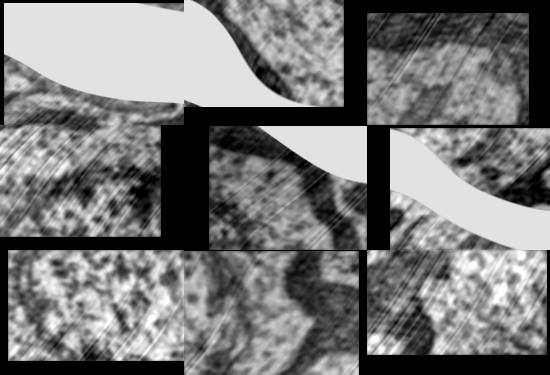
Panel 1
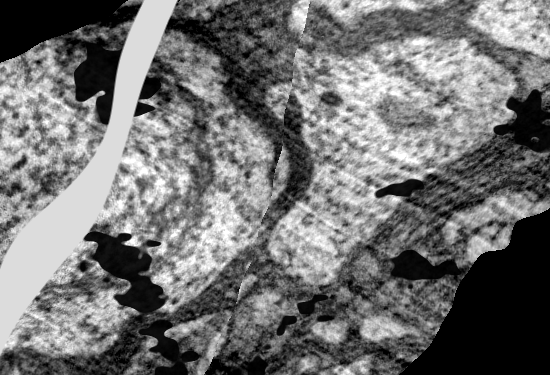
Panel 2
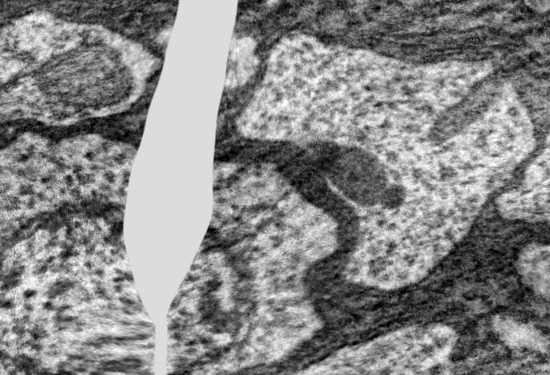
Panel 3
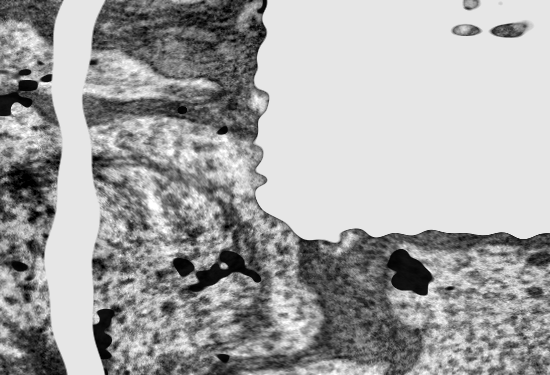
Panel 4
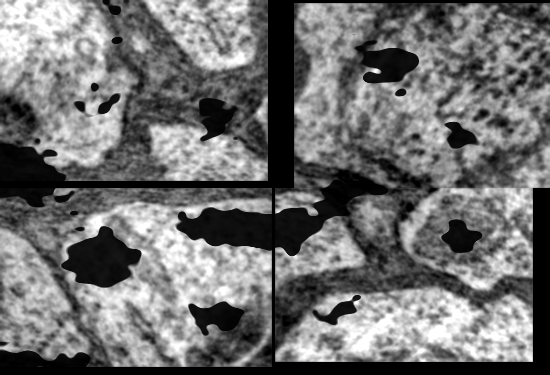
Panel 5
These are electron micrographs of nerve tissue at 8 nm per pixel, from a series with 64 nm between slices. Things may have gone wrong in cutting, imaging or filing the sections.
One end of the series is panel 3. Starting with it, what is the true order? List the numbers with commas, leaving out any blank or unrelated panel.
3, 5, 1, 2, 4

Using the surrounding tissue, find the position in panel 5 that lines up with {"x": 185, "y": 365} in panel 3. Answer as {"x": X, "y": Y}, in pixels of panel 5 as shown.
{"x": 401, "y": 160}

